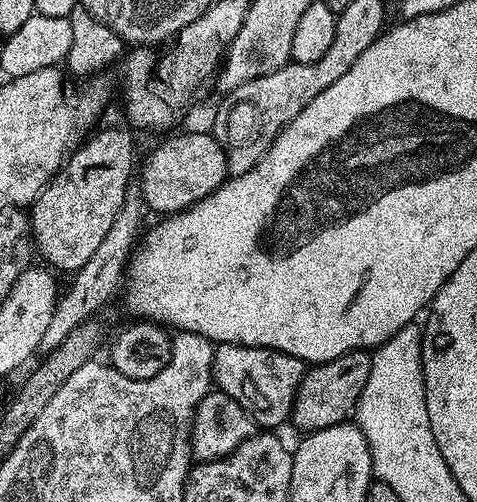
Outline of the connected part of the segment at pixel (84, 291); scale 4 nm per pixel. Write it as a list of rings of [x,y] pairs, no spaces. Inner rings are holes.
[[[138,187],[128,188],[125,202],[121,206],[117,218],[113,218],[113,226],[109,226],[108,232],[105,233],[105,239],[101,241],[101,246],[97,246],[93,258],[89,258],[89,262],[85,262],[85,266],[81,266],[79,271],[74,273],[72,280],[75,281],[65,288],[59,299],[55,301],[53,318],[49,318],[49,327],[45,329],[45,338],[41,338],[39,343],[40,353],[49,353],[55,347],[60,346],[61,342],[65,341],[65,338],[77,326],[94,317],[99,312],[98,308],[105,307],[114,298],[118,288],[120,291],[125,280],[128,263],[133,255],[133,249],[136,247],[135,239],[139,236],[139,227],[143,224],[143,212],[145,213],[145,205]]]

